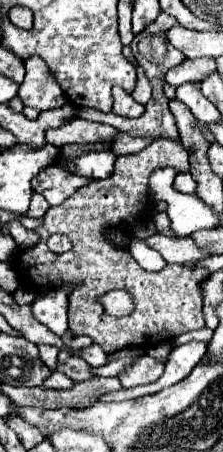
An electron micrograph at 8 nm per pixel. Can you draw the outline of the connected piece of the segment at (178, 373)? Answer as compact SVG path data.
M189 342L189 344L177 346L171 350L165 372L157 382L117 390L115 394L105 394L103 400L133 400L133 398L139 398L145 394L155 394L167 386L173 386L191 374L193 366L197 366L197 362L205 356L205 350L207 350L207 344L203 344L203 342Z

